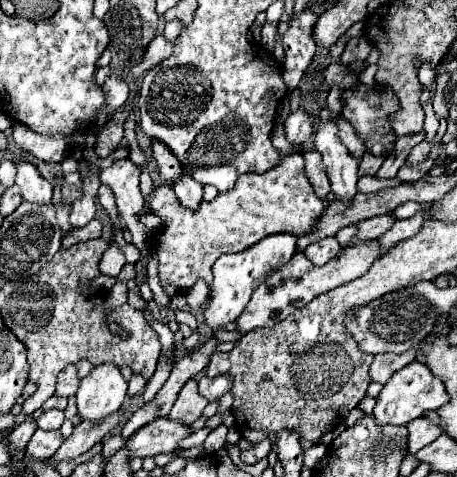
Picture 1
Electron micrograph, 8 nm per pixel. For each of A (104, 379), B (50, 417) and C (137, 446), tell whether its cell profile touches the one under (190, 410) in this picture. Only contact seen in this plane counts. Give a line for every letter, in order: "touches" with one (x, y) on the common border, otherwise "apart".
A: apart
B: apart
C: touches (177, 421)

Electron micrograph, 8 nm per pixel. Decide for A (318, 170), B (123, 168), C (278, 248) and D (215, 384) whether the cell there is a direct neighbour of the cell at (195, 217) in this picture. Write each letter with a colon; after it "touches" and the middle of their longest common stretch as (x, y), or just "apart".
A: touches (308, 179)
B: touches (146, 205)
C: touches (246, 249)
D: apart

